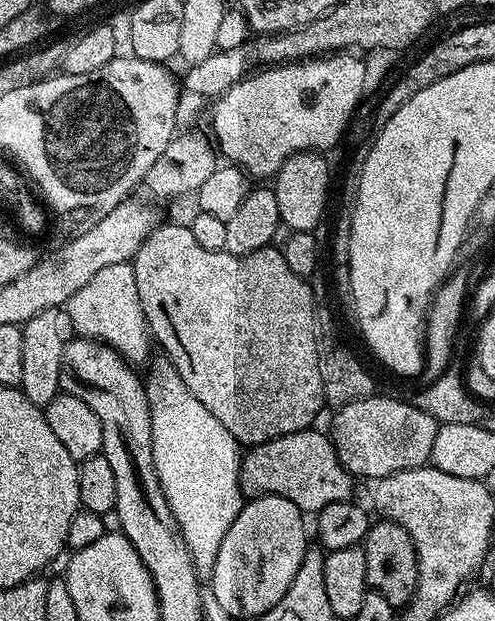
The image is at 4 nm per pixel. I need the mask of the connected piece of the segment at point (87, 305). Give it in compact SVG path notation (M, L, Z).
M130 263L105 266L69 298L65 306L74 335L89 340L101 340L122 354L132 366L146 365L152 355L153 337L147 327L147 319L137 294L137 278Z

